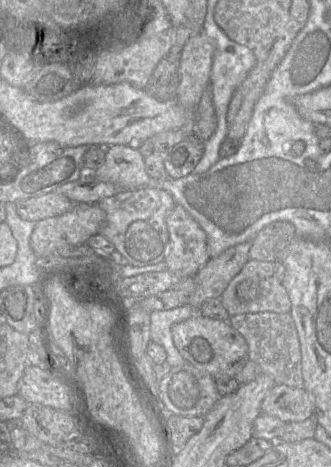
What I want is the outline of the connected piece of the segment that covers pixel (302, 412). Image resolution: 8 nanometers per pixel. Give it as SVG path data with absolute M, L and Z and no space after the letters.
M275 385L261 404L261 411L285 423L301 422L314 416L312 396L305 388Z

